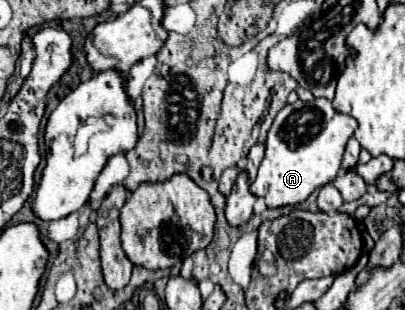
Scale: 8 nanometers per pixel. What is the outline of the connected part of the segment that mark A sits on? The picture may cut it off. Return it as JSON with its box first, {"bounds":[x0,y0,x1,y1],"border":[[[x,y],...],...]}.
{"bounds":[250,99,358,209],"border":[[[298,99],[292,105],[284,105],[268,129],[266,155],[256,181],[250,185],[252,193],[264,197],[270,209],[302,203],[314,189],[336,179],[346,143],[356,127],[358,121],[336,113],[328,99],[314,99],[310,103]]]}

